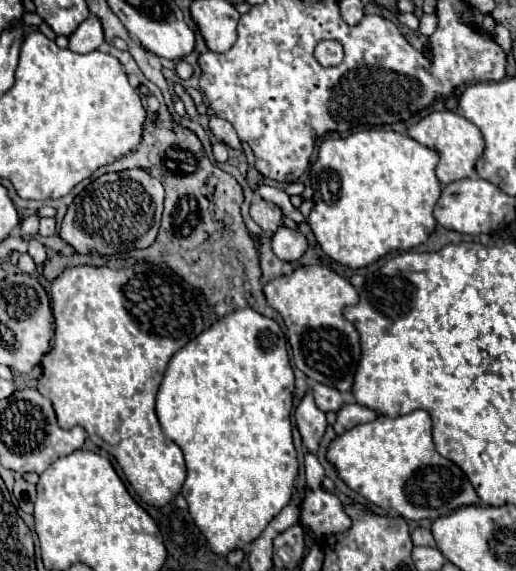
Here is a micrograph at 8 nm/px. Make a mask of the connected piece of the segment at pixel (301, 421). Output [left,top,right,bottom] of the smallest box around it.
[295,392,325,452]

